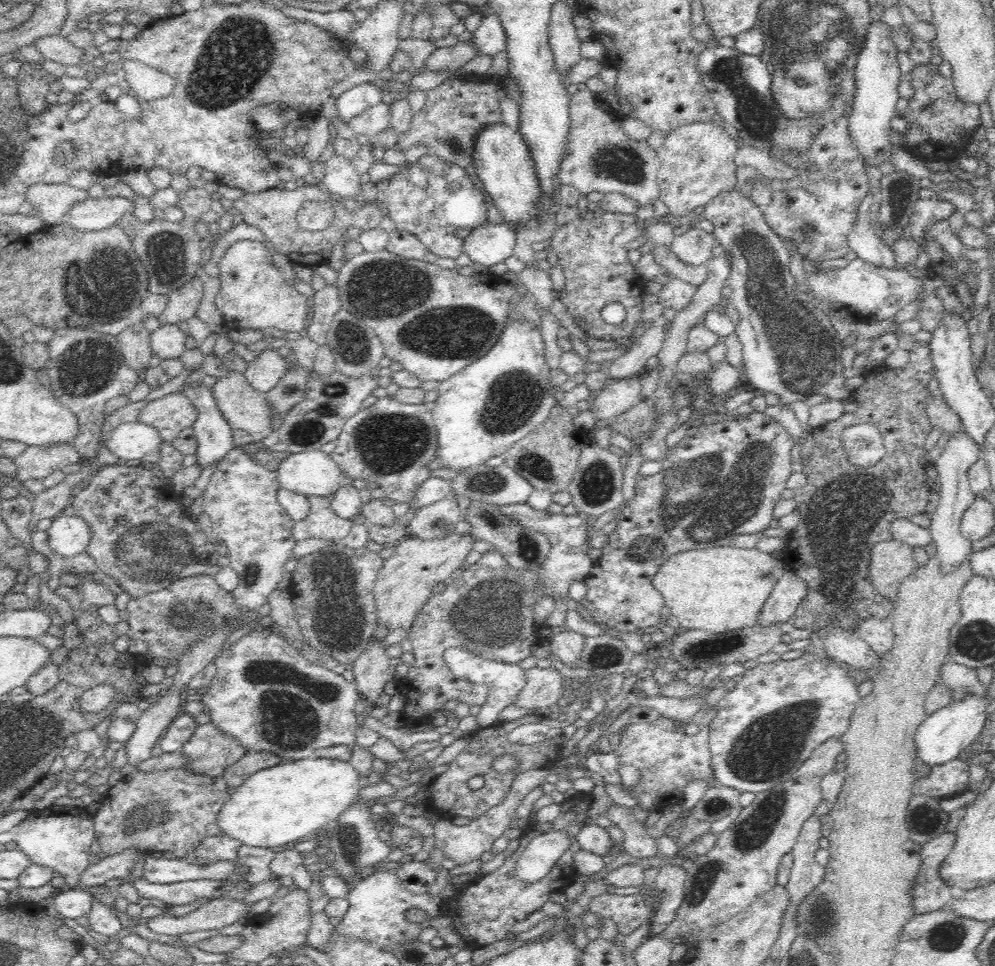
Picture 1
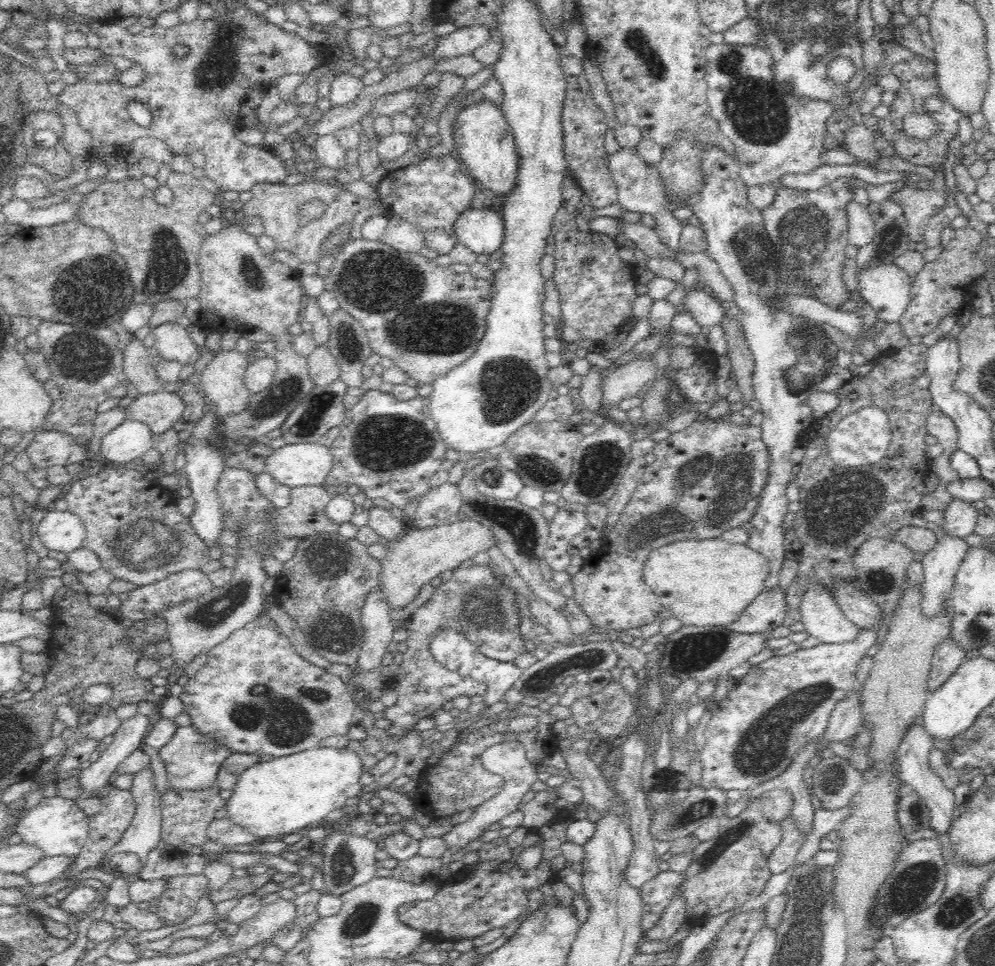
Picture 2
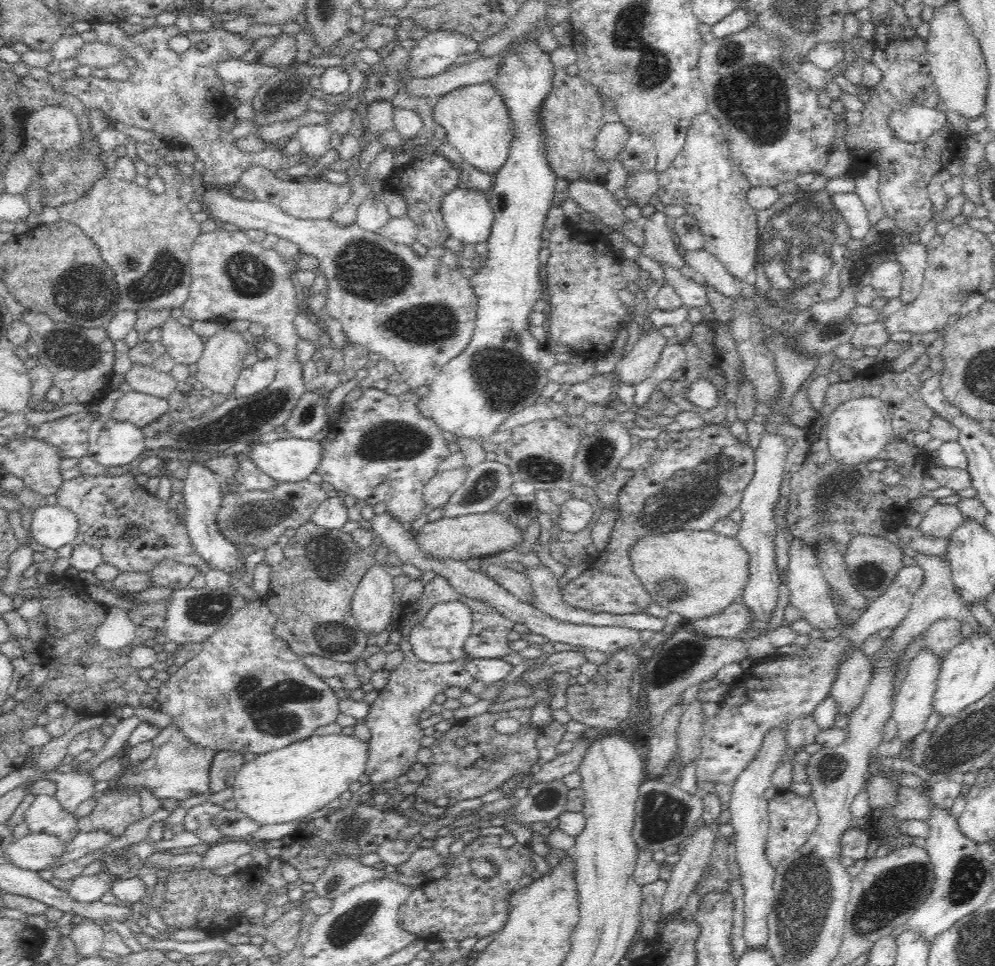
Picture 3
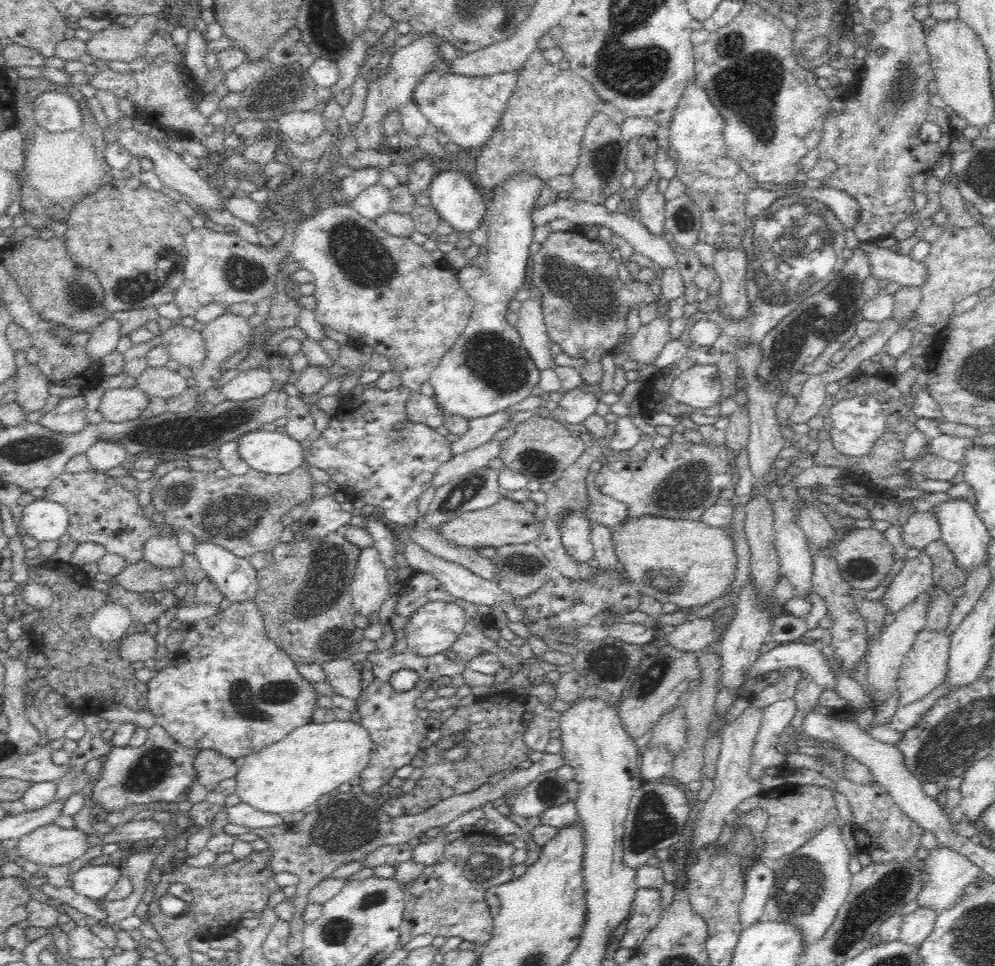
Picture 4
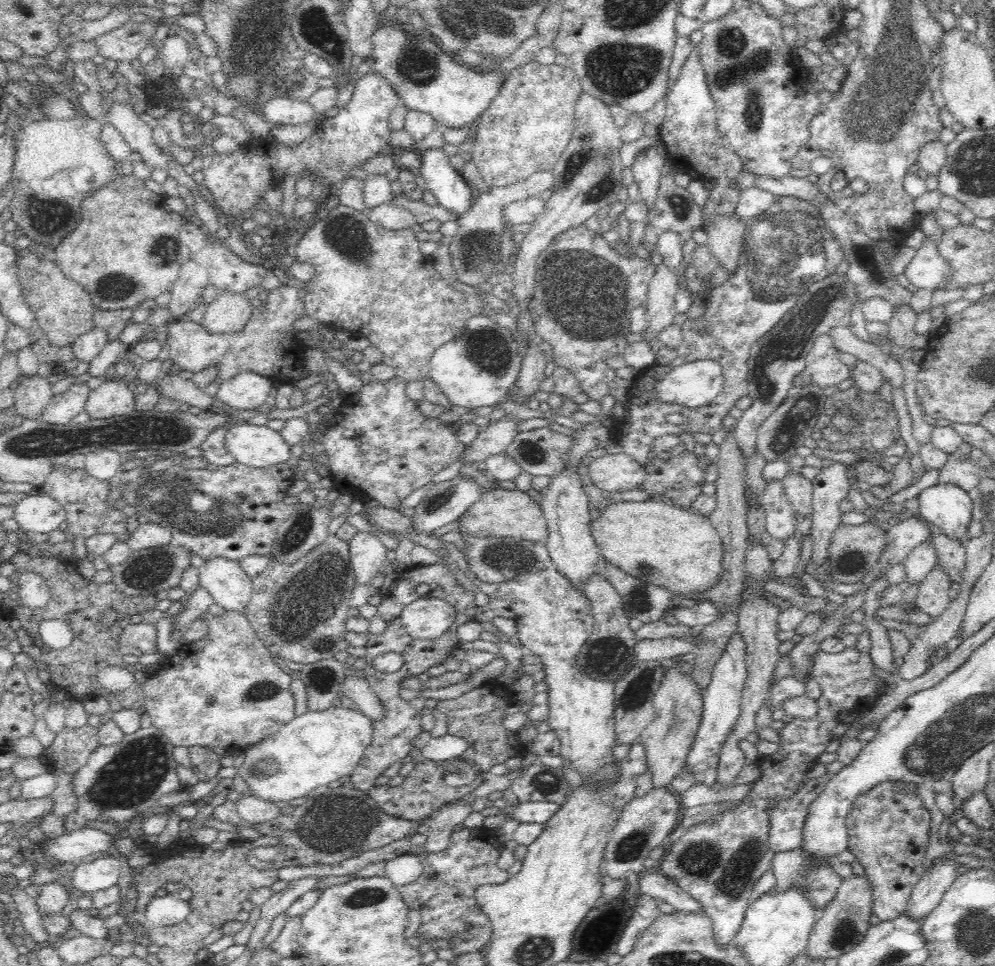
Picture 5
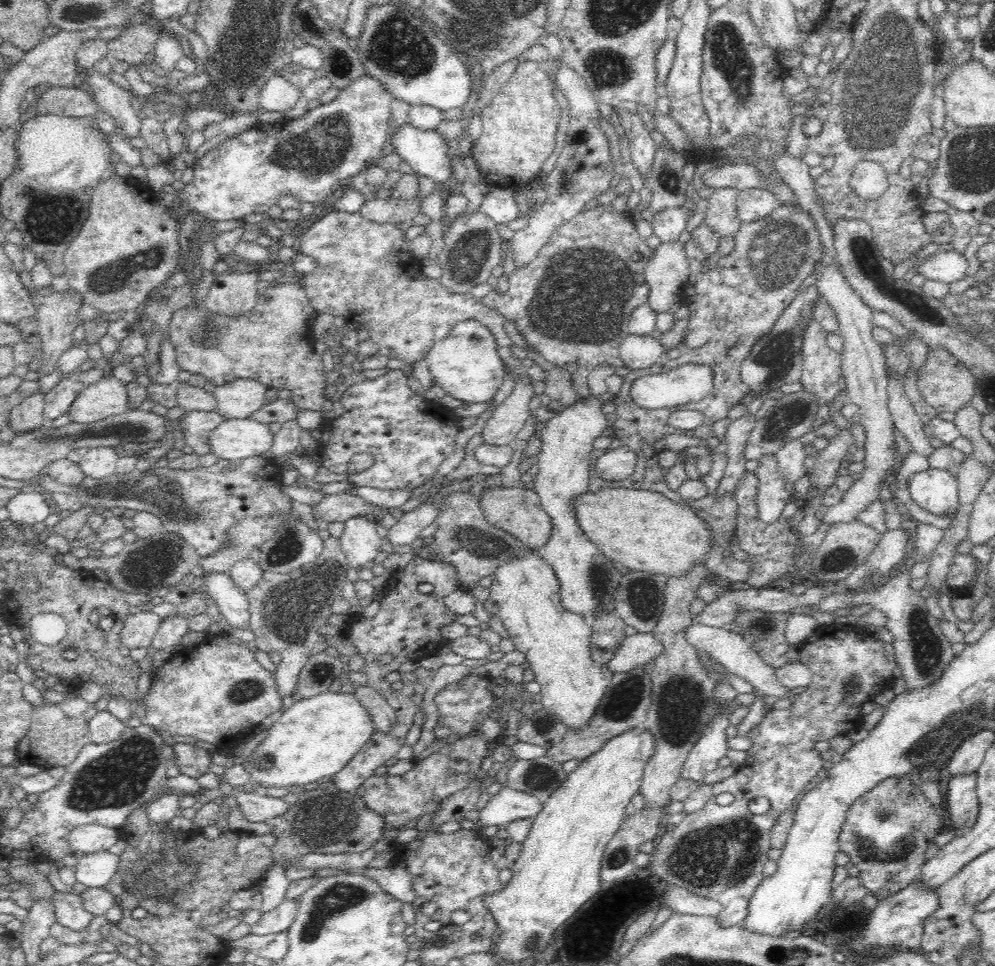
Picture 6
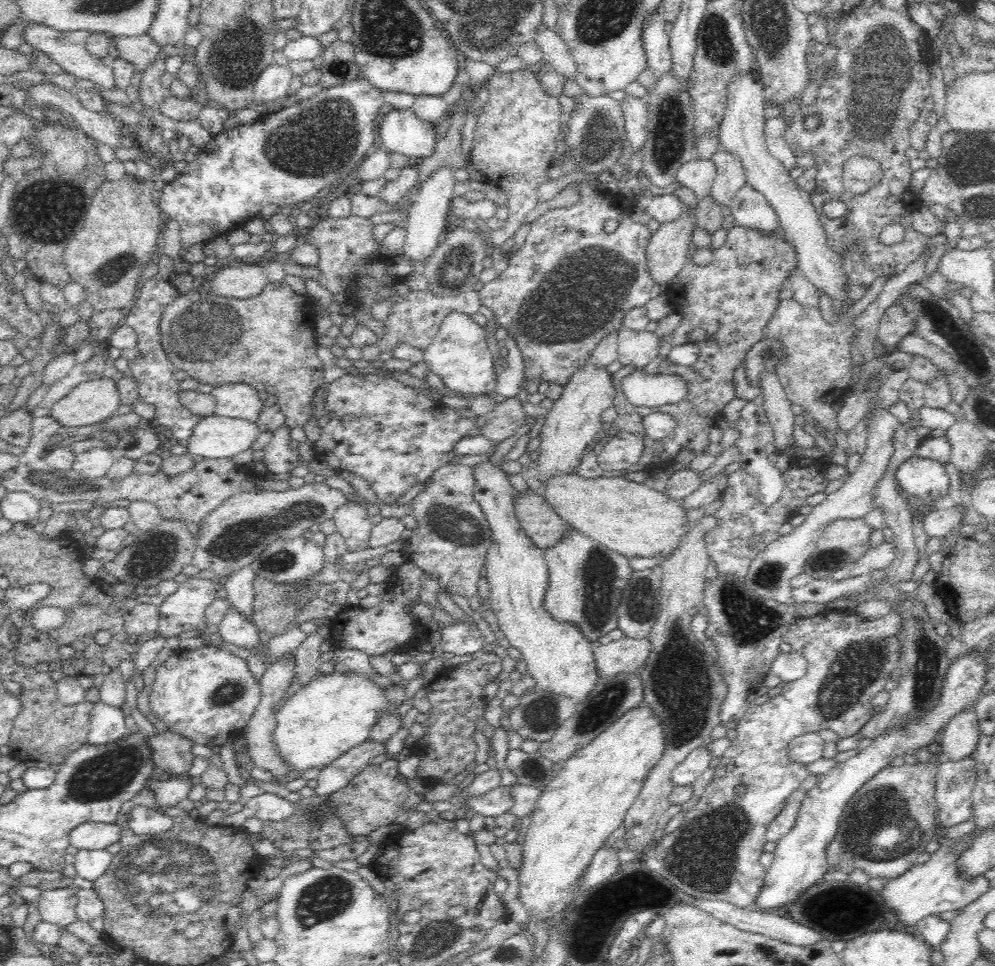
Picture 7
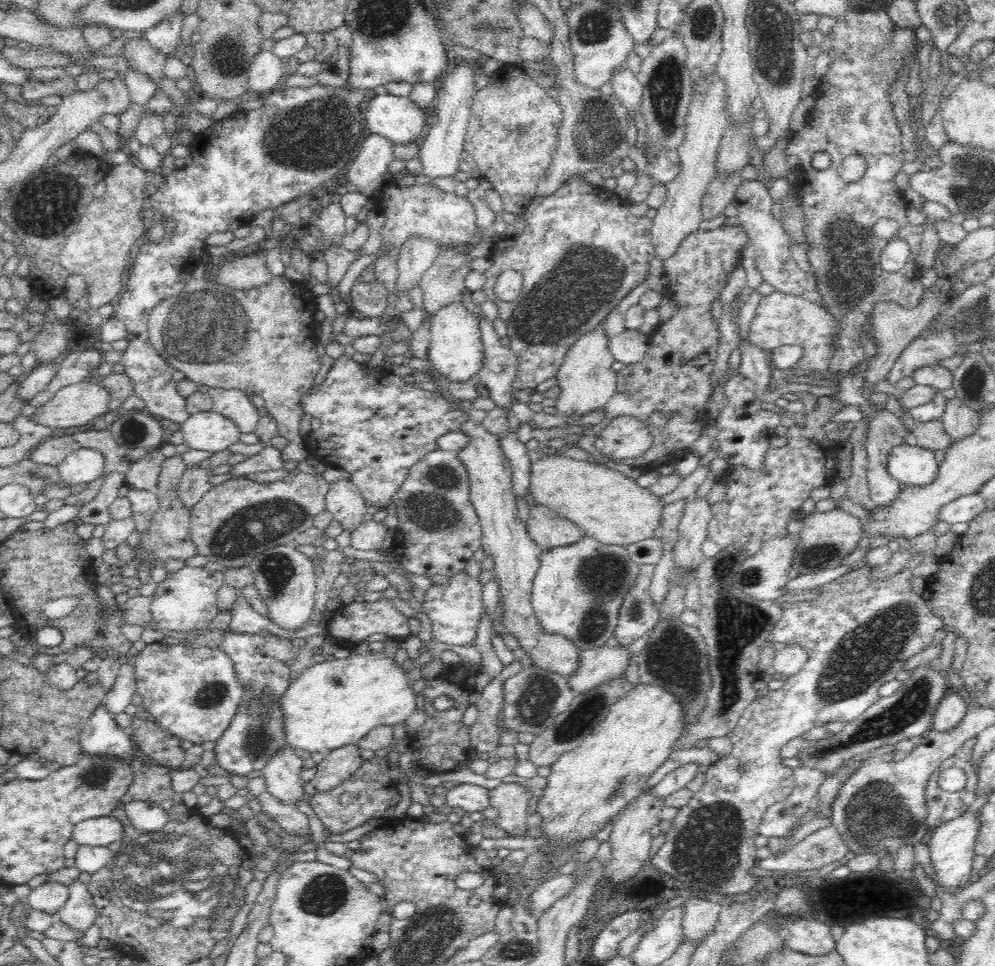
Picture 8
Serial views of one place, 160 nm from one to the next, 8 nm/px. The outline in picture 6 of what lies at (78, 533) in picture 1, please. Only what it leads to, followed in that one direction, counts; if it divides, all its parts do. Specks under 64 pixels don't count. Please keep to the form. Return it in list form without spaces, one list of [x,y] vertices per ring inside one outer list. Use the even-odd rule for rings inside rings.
[[[20,492],[7,504],[9,522],[16,525],[42,524],[56,511],[51,500],[43,493]]]

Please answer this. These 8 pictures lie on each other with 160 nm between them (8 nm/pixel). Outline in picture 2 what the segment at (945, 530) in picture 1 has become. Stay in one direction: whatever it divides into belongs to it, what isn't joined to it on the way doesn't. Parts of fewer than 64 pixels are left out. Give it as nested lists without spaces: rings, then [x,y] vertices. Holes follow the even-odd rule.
[[[945,509],[923,510],[920,516],[928,522],[929,527],[938,536],[936,546],[930,552],[927,552],[923,560],[921,560],[924,565],[924,578],[921,584],[923,590],[922,610],[924,614],[934,616],[934,614],[938,614],[942,610],[942,604],[953,606],[951,592],[955,583],[956,573],[971,547],[968,546],[964,539],[950,536],[945,532]]]

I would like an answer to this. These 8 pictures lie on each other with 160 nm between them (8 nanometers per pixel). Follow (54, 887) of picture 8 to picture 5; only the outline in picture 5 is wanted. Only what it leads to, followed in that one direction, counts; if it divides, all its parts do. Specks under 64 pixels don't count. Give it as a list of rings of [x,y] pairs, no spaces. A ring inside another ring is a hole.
[[[112,904],[112,906],[101,909],[92,907],[87,911],[76,909],[69,916],[69,919],[81,935],[109,940],[112,939],[112,937],[109,936],[108,928],[105,926],[106,916],[116,914],[118,906],[120,906],[120,904]]]

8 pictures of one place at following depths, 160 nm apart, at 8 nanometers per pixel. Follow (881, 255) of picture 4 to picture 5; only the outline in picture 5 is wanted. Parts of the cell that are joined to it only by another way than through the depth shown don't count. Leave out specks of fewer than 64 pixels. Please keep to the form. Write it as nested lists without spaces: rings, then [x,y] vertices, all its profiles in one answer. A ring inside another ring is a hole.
[[[938,234],[926,237],[915,256],[904,267],[903,275],[910,281],[913,290],[926,288],[935,291],[950,274],[950,267],[940,257],[934,237],[938,237]]]

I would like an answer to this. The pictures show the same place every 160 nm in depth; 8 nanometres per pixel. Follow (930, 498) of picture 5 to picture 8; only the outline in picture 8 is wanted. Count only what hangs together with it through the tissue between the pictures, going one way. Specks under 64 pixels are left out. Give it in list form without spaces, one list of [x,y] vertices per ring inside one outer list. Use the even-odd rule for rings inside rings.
[[[906,443],[892,449],[888,472],[902,486],[924,486],[937,477],[939,465],[934,453]]]

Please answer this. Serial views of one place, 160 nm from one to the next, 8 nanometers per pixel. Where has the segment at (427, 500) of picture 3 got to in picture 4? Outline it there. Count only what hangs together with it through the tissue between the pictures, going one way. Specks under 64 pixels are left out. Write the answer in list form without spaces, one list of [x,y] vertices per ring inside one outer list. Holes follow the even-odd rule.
[[[488,441],[486,444],[452,458],[448,463],[442,464],[434,474],[431,480],[432,490],[436,492],[445,484],[448,484],[452,479],[466,476],[472,471],[486,467],[490,460],[498,457],[498,450],[500,450],[499,441]]]

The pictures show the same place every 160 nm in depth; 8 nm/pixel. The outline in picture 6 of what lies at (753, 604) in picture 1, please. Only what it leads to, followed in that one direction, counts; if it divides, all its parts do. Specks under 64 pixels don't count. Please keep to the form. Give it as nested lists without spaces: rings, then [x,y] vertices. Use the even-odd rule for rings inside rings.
[[[602,488],[584,493],[574,501],[573,509],[580,528],[604,557],[631,571],[656,573],[668,579],[683,577],[696,565],[706,566],[710,549],[716,544],[706,520],[661,492]]]

